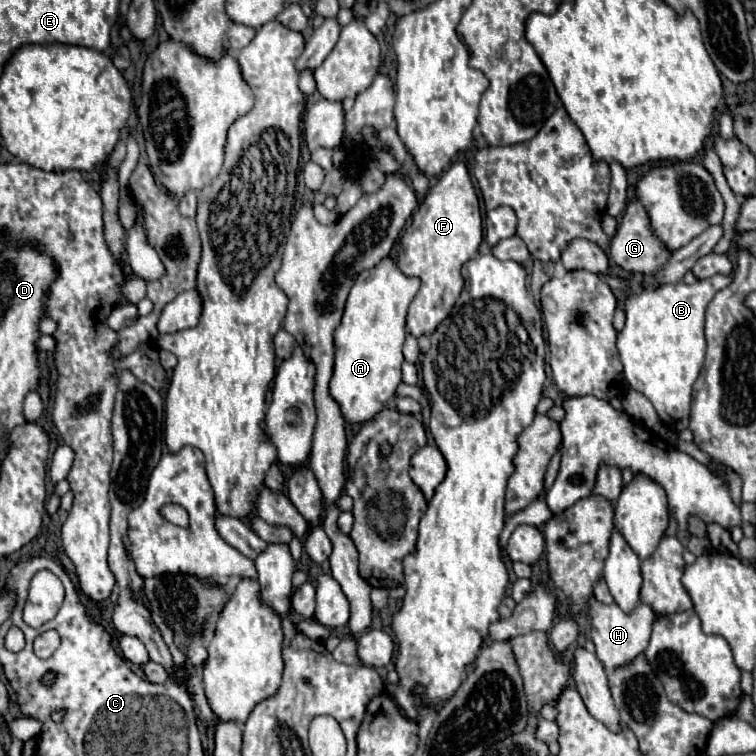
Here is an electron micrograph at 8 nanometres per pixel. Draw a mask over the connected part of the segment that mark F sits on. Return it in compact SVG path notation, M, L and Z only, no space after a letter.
M453 162L431 186L425 200L413 214L409 234L401 238L403 248L399 254L399 268L407 276L421 278L421 288L407 312L407 330L411 334L431 334L439 322L447 318L465 284L461 278L461 266L477 254L481 240L483 224L475 188L467 166L463 162Z

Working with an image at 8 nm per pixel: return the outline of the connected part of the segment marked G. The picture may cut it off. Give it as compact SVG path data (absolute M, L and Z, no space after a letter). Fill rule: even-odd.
M639 200L631 202L625 210L623 222L619 224L617 234L613 236L611 242L611 260L621 266L627 272L635 272L635 274L655 274L655 270L659 270L659 266L663 266L663 262L667 262L667 258L671 256L671 252L663 246L663 242L659 242L653 234L651 234L651 224L649 218L641 206Z

